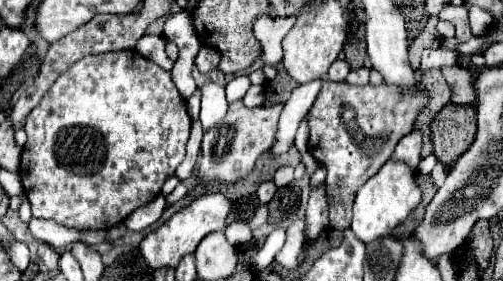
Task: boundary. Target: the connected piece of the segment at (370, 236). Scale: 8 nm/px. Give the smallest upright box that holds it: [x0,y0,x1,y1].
[351,160,421,242]

